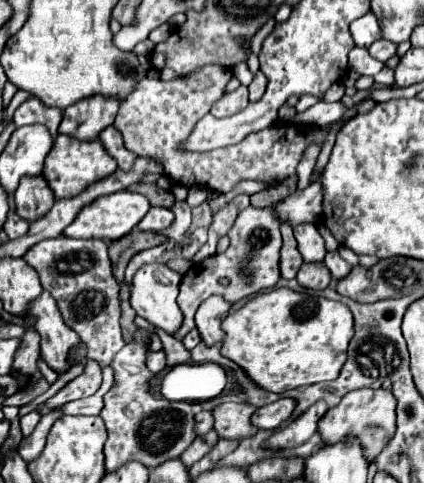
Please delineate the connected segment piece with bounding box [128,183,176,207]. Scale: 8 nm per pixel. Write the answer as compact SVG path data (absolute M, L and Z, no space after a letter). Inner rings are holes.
M138 183L138 185L130 185L128 189L136 191L136 193L142 193L144 197L150 199L152 205L158 205L158 207L172 207L174 201L176 201L170 191L160 189L156 183Z

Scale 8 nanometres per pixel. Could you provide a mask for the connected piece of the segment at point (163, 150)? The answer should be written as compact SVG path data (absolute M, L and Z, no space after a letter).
M204 65L196 69L188 79L174 81L154 81L146 79L126 97L120 105L118 117L114 121L116 129L120 129L124 137L124 145L134 155L148 155L164 165L164 175L168 175L174 183L192 187L200 185L212 191L228 193L236 183L244 179L260 179L268 181L268 185L276 185L272 179L286 179L296 173L296 165L300 163L304 149L308 143L316 141L324 143L326 129L322 127L314 135L304 135L302 129L288 123L274 123L274 127L262 129L258 133L248 135L242 143L232 147L222 147L208 153L192 153L180 151L178 145L190 135L196 121L202 119L208 109L224 95L226 83L232 79L230 69L222 65Z

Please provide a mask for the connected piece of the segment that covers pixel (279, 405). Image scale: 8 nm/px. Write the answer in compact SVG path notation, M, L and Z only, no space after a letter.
M278 399L276 403L258 407L252 415L252 425L256 425L258 429L266 429L266 431L274 431L278 429L294 411L296 401L294 399Z

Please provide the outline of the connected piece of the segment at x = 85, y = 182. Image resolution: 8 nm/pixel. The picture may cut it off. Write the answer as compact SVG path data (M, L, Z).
M58 135L56 145L52 147L52 151L44 163L44 177L46 177L48 185L52 187L56 199L64 199L64 197L78 195L80 191L84 191L88 185L92 185L98 179L112 175L116 171L116 167L118 167L116 161L112 161L108 151L100 145L100 139L76 141L76 137Z

